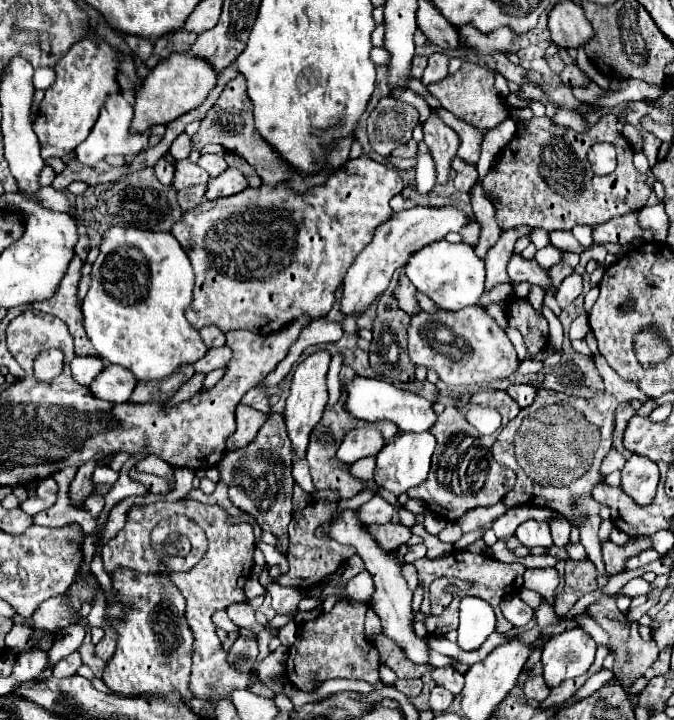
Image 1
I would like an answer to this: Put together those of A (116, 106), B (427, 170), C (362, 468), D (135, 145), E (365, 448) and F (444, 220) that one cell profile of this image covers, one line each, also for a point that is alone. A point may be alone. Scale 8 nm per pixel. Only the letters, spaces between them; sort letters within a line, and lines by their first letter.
A D
B
C
E
F

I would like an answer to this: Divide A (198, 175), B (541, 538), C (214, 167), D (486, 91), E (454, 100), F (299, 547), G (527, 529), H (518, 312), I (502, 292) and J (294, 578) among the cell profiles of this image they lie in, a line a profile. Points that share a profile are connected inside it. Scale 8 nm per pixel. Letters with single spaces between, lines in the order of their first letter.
A
B G
C
D E
F J
H
I

